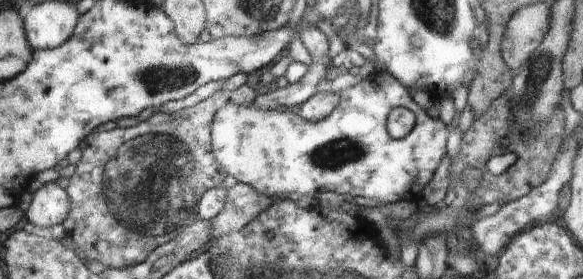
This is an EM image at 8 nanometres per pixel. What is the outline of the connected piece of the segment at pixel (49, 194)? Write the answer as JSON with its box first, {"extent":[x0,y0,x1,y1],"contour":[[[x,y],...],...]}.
{"extent":[24,182,71,229],"contour":[[[48,182],[33,193],[30,206],[24,215],[38,227],[51,229],[64,223],[71,213],[71,198],[68,192],[56,182]]]}

